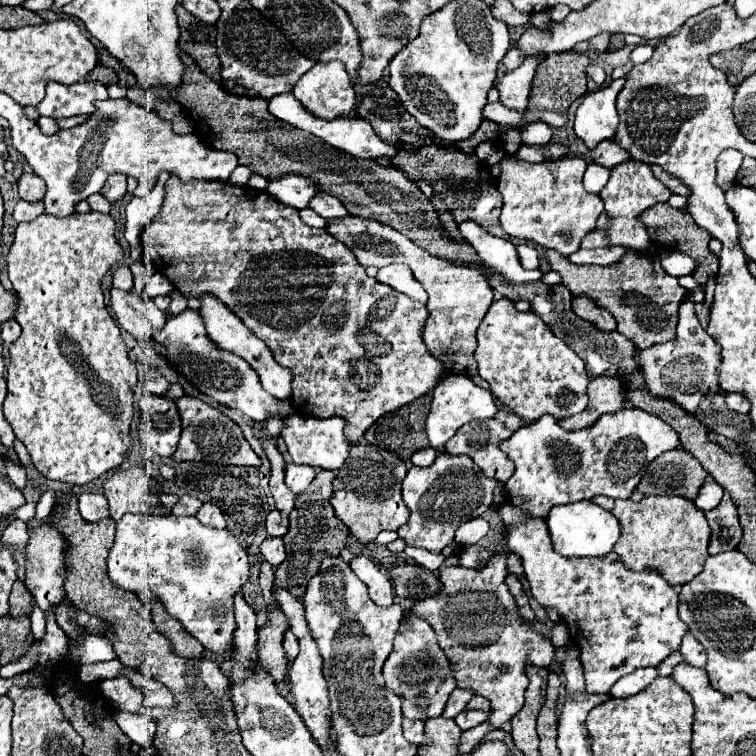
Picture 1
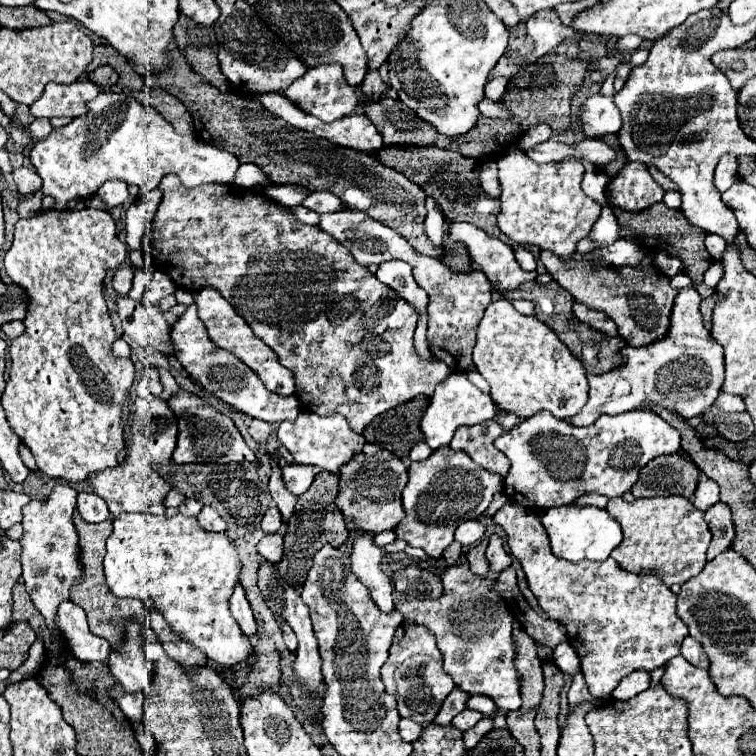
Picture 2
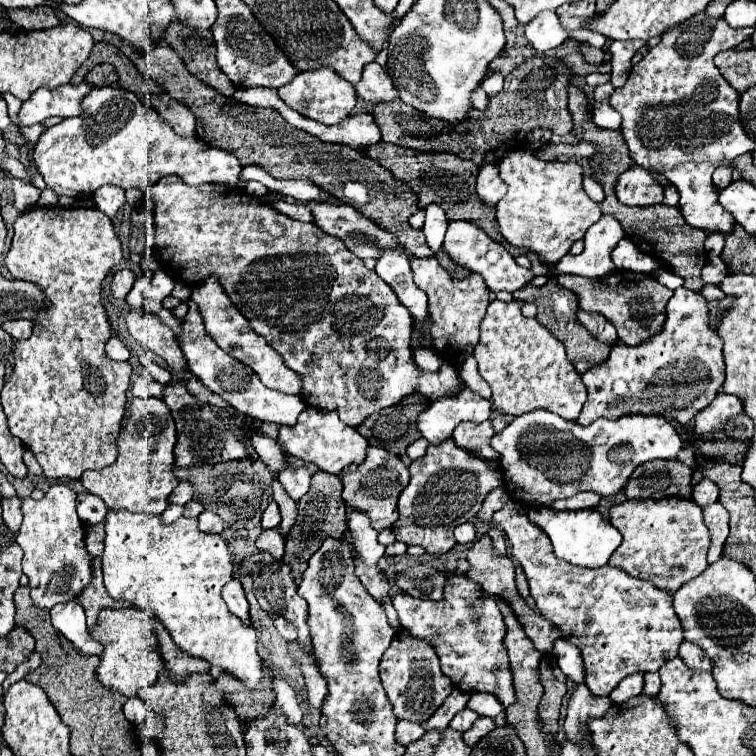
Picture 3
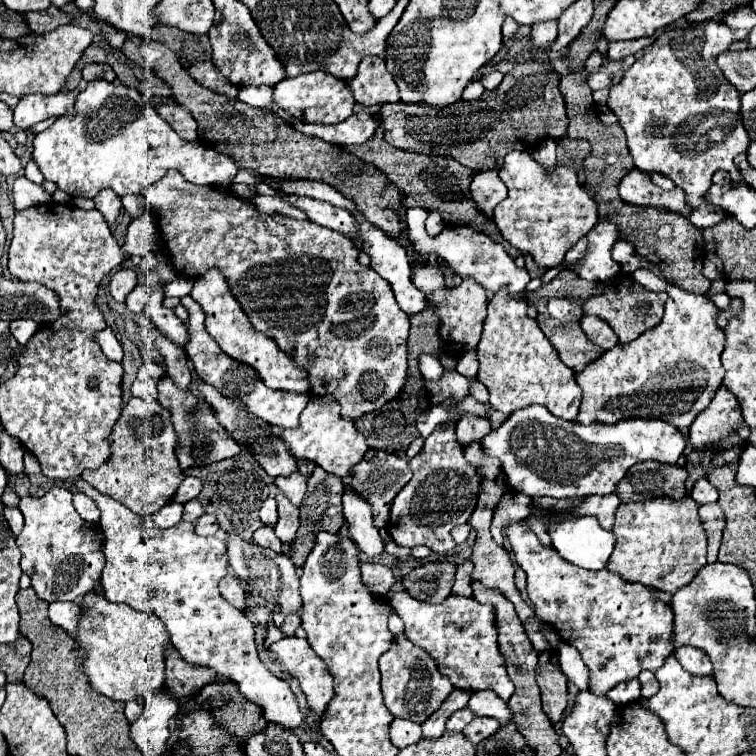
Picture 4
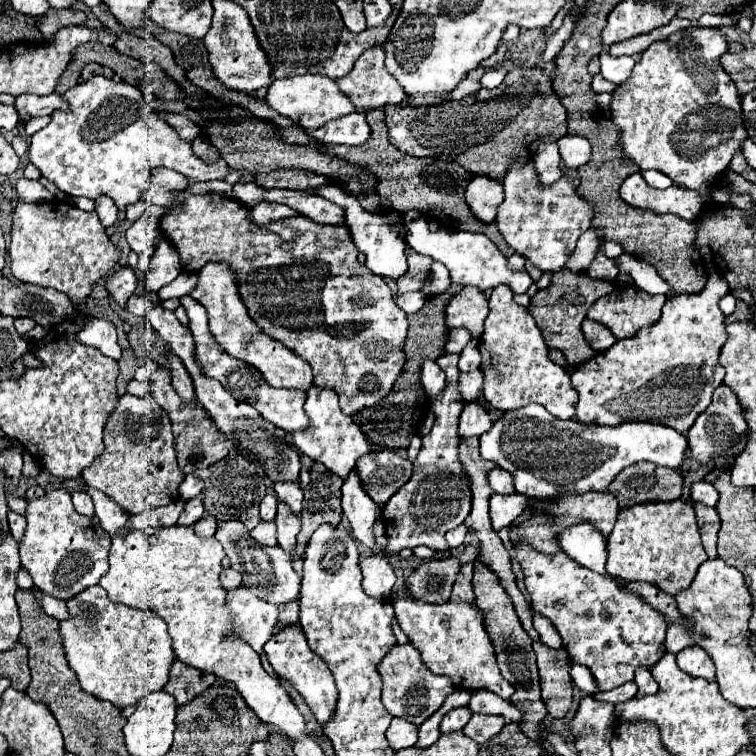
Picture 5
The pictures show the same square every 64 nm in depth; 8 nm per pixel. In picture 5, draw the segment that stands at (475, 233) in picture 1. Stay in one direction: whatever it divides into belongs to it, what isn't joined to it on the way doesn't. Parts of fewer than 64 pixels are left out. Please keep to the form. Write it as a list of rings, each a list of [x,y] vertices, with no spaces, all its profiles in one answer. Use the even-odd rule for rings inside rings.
[[[410,211],[410,214],[404,216],[406,237],[405,240],[420,254],[426,254],[438,262],[442,262],[450,270],[450,278],[458,286],[476,286],[480,292],[492,290],[498,284],[506,284],[512,288],[515,295],[526,294],[532,278],[528,272],[510,272],[506,268],[506,256],[500,254],[494,242],[490,242],[484,234],[474,234],[474,232],[430,232],[427,226],[427,218],[424,214]]]

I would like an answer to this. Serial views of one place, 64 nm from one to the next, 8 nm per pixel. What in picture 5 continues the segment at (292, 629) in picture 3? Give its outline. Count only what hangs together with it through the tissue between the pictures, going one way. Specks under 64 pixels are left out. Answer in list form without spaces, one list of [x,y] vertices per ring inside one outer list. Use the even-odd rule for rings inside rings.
[[[298,600],[296,602],[288,602],[288,604],[280,604],[280,616],[278,622],[280,624],[296,624],[298,622]]]

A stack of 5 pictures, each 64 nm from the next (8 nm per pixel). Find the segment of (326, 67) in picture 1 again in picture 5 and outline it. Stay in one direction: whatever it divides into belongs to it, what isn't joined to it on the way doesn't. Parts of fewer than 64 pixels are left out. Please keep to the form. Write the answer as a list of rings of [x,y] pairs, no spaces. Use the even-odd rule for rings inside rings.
[[[312,74],[274,80],[268,88],[264,102],[278,114],[290,118],[294,124],[298,124],[302,128],[310,128],[310,130],[324,126],[328,120],[354,112],[352,102],[348,98],[344,98],[344,94],[338,90],[334,80],[330,80],[326,76],[312,76]]]

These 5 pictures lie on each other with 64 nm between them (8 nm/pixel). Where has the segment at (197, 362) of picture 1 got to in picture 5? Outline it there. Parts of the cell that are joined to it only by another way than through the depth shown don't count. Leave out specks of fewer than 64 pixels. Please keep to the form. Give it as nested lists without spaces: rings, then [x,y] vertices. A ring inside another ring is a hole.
[[[182,296],[180,304],[184,306],[184,310],[188,312],[190,318],[190,332],[194,336],[196,342],[196,356],[206,372],[206,376],[216,378],[222,382],[222,386],[234,396],[240,398],[242,402],[252,404],[268,422],[272,422],[274,426],[286,430],[286,432],[296,432],[296,430],[304,430],[308,428],[308,414],[304,412],[304,402],[306,402],[306,392],[302,390],[292,390],[292,388],[274,388],[268,386],[264,376],[250,364],[228,356],[226,350],[220,348],[220,344],[212,338],[210,330],[208,330],[208,320],[206,320],[206,310],[200,302],[196,302],[192,296]]]

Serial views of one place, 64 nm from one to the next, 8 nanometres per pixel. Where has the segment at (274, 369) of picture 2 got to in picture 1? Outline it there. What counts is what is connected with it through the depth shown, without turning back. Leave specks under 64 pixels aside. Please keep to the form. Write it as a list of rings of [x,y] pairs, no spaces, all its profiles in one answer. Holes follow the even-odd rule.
[[[204,294],[204,296],[200,298],[200,304],[202,304],[202,306],[200,306],[200,316],[202,316],[204,324],[206,324],[206,330],[208,330],[210,340],[216,342],[220,348],[224,348],[224,350],[228,350],[228,352],[232,352],[232,354],[236,354],[236,356],[240,356],[240,358],[244,358],[244,360],[258,372],[264,390],[272,392],[272,396],[282,398],[282,400],[284,400],[284,398],[290,398],[290,394],[292,394],[292,390],[290,390],[290,386],[292,386],[292,374],[288,374],[288,370],[284,370],[284,368],[272,358],[272,352],[268,350],[268,346],[266,346],[260,338],[256,338],[256,336],[252,334],[252,330],[248,330],[248,328],[244,326],[244,322],[242,322],[236,314],[232,314],[232,310],[228,310],[228,308],[224,306],[224,302],[220,302],[218,298],[214,298],[214,296],[210,296],[210,294]]]

